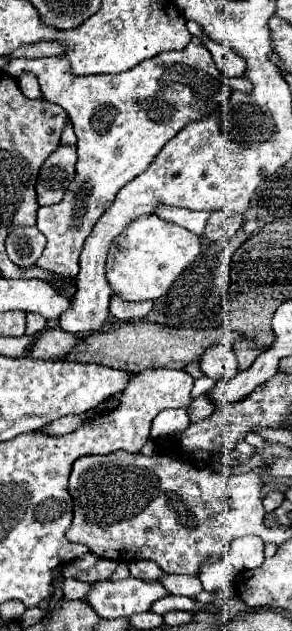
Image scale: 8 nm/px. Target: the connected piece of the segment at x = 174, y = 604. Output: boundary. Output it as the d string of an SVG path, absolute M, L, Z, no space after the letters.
M168 595L168 597L162 597L158 599L150 611L158 613L158 615L164 615L168 611L194 611L196 609L196 601L190 599L190 597L174 597L174 595Z

